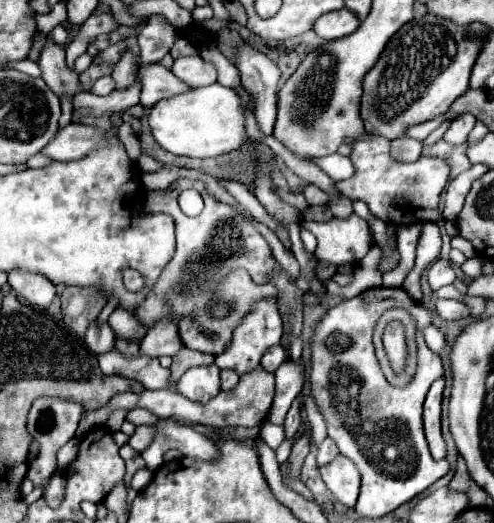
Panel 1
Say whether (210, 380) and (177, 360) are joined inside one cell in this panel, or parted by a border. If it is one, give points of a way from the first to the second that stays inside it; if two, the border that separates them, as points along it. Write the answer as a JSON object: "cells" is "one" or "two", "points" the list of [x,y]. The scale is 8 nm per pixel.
{"cells":"two","points":[[177,382],[188,369],[199,367],[200,365],[211,365],[212,363],[215,363]]}

